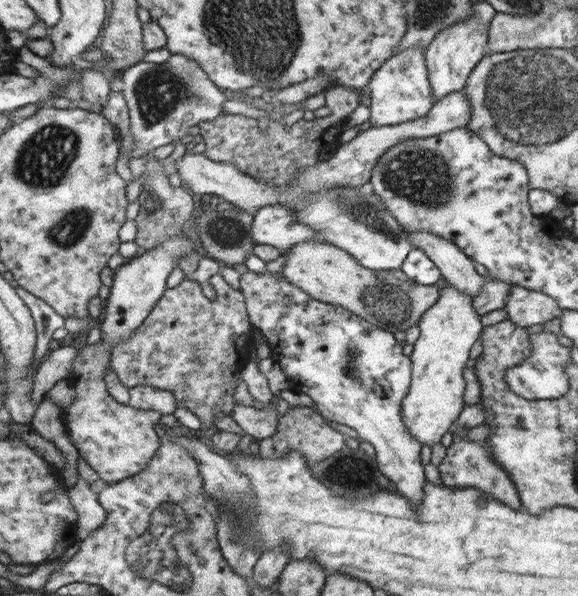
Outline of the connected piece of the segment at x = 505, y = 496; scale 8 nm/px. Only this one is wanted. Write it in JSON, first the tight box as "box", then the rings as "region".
{"box":[438,427,522,508],"region":[[[460,427],[453,434],[452,441],[446,448],[446,456],[442,458],[442,462],[438,464],[440,482],[446,488],[479,488],[482,492],[488,493],[497,501],[504,504],[510,504],[510,508],[522,508],[518,502],[520,498],[517,496],[517,489],[514,488],[513,481],[509,479],[505,469],[500,468],[494,459],[492,453],[488,449],[485,442],[468,441],[464,437],[464,433],[470,428]]]}

